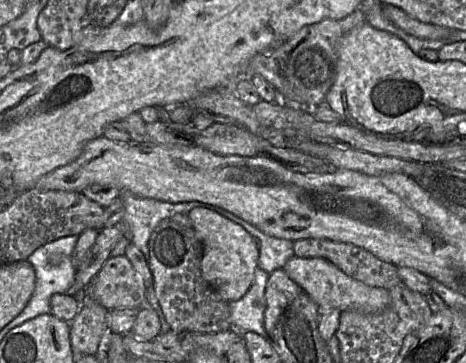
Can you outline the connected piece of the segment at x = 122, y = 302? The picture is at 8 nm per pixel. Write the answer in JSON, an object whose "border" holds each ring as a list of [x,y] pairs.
{"border":[[[125,255],[110,257],[86,291],[107,310],[140,309],[146,303],[147,287]]]}

